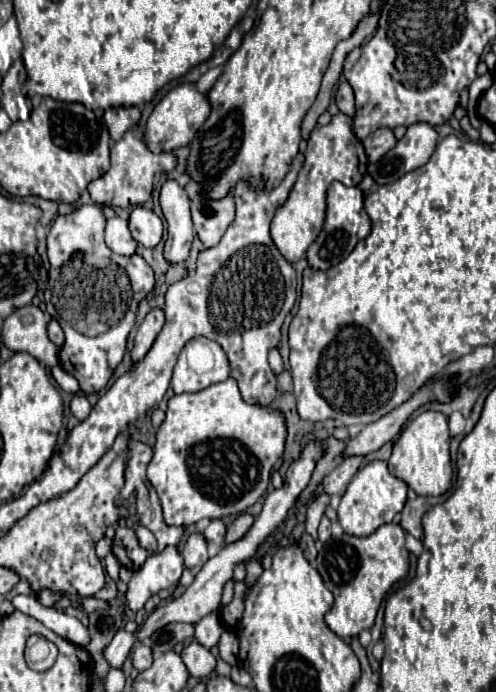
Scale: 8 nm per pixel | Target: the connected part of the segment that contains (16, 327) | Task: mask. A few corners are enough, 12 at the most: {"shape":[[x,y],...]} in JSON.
{"shape":[[37,306],[17,308],[3,324],[3,344],[43,366],[57,364]]}

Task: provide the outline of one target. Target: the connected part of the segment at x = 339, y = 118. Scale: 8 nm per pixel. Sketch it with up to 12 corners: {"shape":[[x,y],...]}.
{"shape":[[353,120],[315,126],[305,164],[271,222],[299,262],[325,220],[325,192],[355,186],[367,156]]}

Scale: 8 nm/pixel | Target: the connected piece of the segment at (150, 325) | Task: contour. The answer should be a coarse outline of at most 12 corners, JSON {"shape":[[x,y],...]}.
{"shape":[[151,308],[137,330],[133,362],[147,354],[161,332],[165,314]]}

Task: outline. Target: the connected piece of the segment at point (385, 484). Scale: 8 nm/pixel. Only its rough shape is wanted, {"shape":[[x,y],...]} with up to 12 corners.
{"shape":[[387,462],[363,466],[337,508],[347,534],[369,536],[399,514],[407,484]]}

